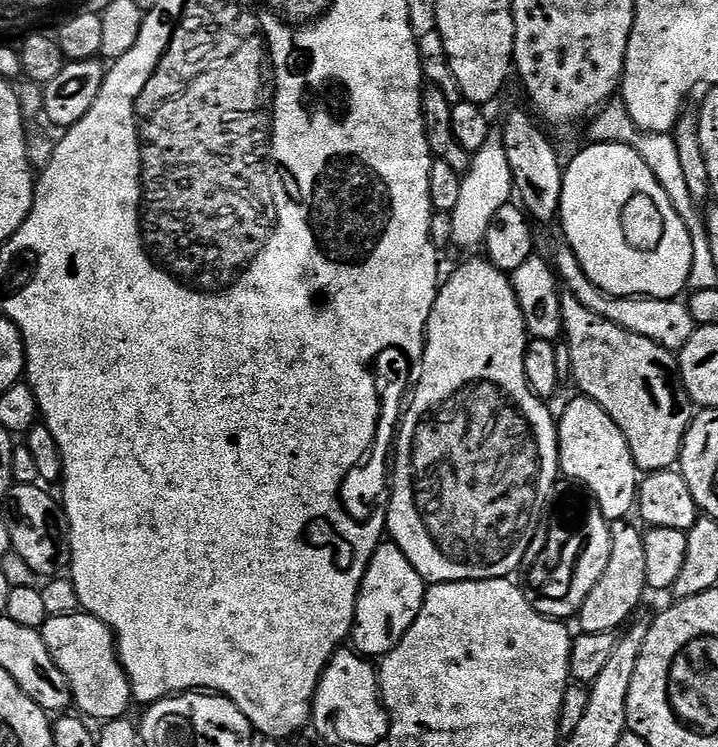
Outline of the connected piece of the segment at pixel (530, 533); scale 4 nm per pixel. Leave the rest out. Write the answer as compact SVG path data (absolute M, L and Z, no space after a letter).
M486 258L480 260L468 260L461 268L456 268L452 272L452 277L445 279L441 283L440 291L436 294L436 301L434 302L434 310L430 310L430 318L428 319L428 331L424 342L424 357L422 362L418 365L418 372L420 372L420 381L416 384L416 389L412 392L412 405L408 408L408 413L404 416L404 421L399 421L398 435L394 445L394 467L390 472L390 499L388 500L388 522L386 525L387 535L390 537L391 543L400 548L402 554L406 556L410 563L413 564L414 570L421 575L425 582L432 584L453 584L459 580L503 580L511 577L512 571L519 569L523 565L529 546L534 542L536 532L540 528L540 521L543 520L545 512L550 507L550 501L553 499L552 491L556 488L556 479L561 479L562 473L560 471L560 443L556 437L556 429L558 427L557 417L552 416L552 412L548 409L549 405L545 401L539 400L534 393L532 387L528 384L526 378L526 366L524 365L524 355L528 349L528 342L530 335L527 328L527 322L524 320L523 311L519 306L519 300L515 296L515 290L512 288L512 282L509 273L503 272L495 268Z

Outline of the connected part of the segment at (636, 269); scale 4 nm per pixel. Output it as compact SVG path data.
M595 142L589 143L589 145L589 148L582 149L569 164L567 161L564 168L558 224L564 227L564 236L568 239L565 240L567 247L574 250L586 278L590 278L590 282L594 282L594 286L602 289L607 296L649 296L652 300L677 299L681 295L680 291L685 291L688 288L690 266L692 265L692 243L690 242L690 234L686 230L686 222L682 218L678 218L678 210L674 210L670 198L666 198L666 190L662 190L658 178L654 178L654 174L650 174L650 166L646 166L646 162L642 162L642 158L630 146L597 144Z

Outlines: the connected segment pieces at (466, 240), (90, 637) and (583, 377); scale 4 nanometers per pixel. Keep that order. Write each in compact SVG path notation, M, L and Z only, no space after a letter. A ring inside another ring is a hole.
M499 135L493 136L482 146L482 150L474 153L470 160L470 167L462 179L462 191L458 198L458 206L450 213L450 234L452 243L458 249L477 247L478 228L476 232L476 216L487 218L498 214L502 206L506 206L513 199L512 171L510 162L506 158L504 141Z
M83 610L65 616L49 616L42 635L50 658L54 658L58 670L66 674L75 707L80 707L79 711L89 721L119 720L128 707L133 707L132 687L116 653L116 641L101 620Z
M566 287L560 288L560 300L563 335L568 338L566 360L572 363L572 376L579 391L614 418L618 430L626 434L639 471L663 472L679 465L684 435L692 425L694 405L682 382L677 353L586 310Z

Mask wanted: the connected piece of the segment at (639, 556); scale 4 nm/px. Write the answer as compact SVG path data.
M628 518L611 521L610 562L606 562L606 570L602 570L602 578L598 578L598 586L594 586L594 590L590 590L590 594L586 597L586 602L582 602L578 613L580 632L602 634L623 629L637 615L636 607L643 602L644 592L649 591L646 582L644 532L636 529L632 522Z

